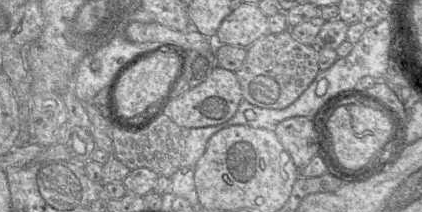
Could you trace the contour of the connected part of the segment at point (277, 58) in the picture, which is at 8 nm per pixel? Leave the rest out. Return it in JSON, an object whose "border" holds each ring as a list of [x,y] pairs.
{"border":[[[290,30],[269,33],[246,48],[246,58],[236,71],[243,98],[260,108],[284,109],[309,86],[319,72],[317,48],[300,43]]]}

